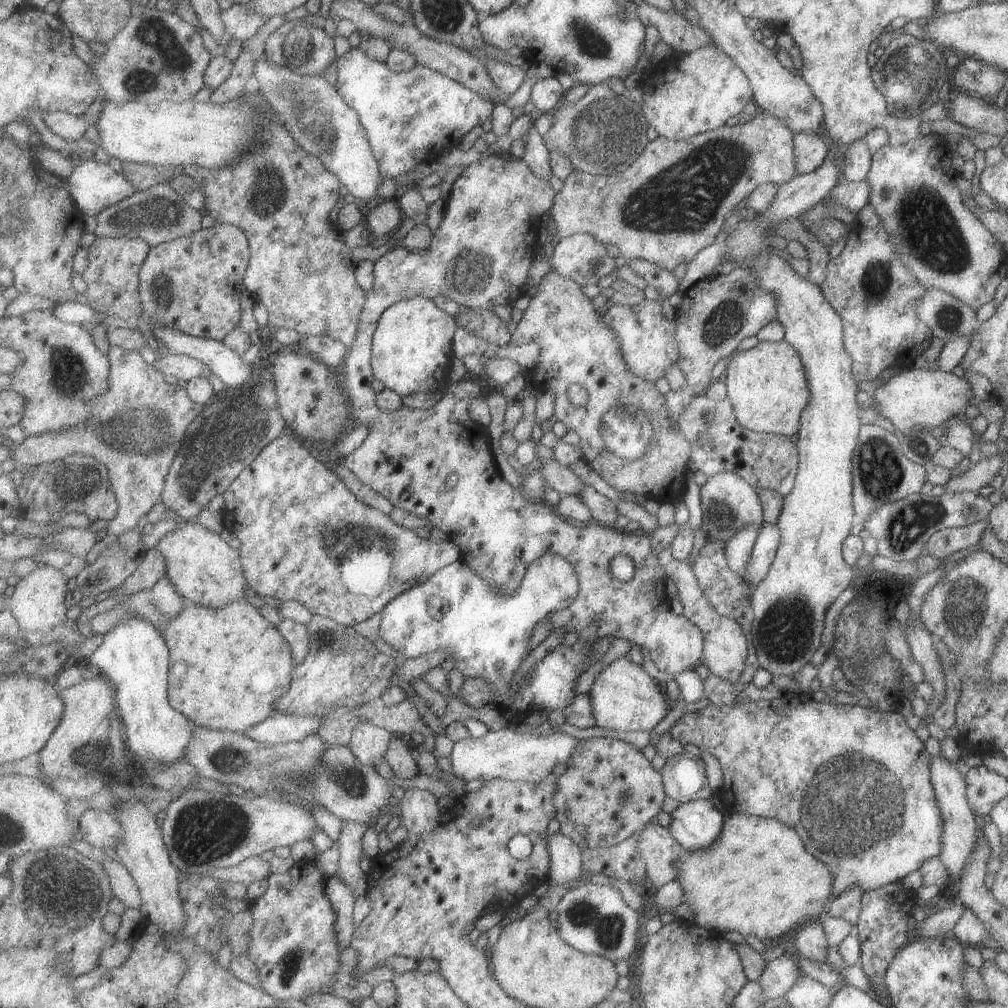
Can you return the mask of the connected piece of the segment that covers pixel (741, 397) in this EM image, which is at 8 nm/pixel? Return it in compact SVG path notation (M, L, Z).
M760 341L755 348L736 352L728 359L723 379L742 427L786 437L799 431L801 415L809 404L811 393L800 354L788 342Z

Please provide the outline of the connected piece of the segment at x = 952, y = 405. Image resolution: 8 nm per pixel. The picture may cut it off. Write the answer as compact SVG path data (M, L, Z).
M898 369L889 381L874 392L876 409L882 417L888 418L899 433L912 428L934 429L950 421L952 417L963 416L967 405L971 404L972 384L964 378L939 370Z

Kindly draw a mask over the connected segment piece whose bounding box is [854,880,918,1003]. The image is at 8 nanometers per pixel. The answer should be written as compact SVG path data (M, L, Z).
M902 880L878 889L869 889L861 899L861 914L855 926L855 934L861 943L862 969L870 981L874 996L887 1003L889 997L885 977L894 956L908 944L908 921L918 908L916 893L906 890Z

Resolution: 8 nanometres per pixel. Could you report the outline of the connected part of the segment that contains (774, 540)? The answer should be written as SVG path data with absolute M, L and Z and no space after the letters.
M764 524L759 534L747 565L747 574L742 579L750 588L754 589L769 572L776 557L781 533L776 524Z

